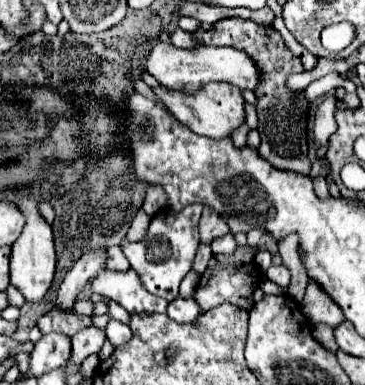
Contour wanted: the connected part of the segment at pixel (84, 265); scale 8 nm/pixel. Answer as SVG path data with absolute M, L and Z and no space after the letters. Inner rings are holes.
M94 249L94 251L86 253L80 261L76 261L60 285L56 309L62 309L62 311L72 309L72 305L74 305L78 293L84 289L84 285L90 279L94 279L94 275L98 275L98 271L104 267L106 267L106 251L104 249Z

